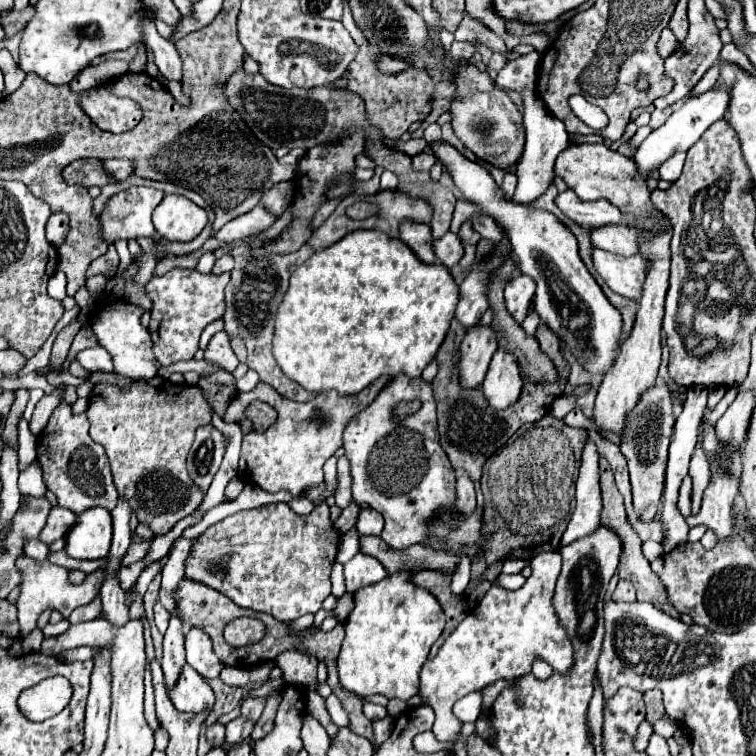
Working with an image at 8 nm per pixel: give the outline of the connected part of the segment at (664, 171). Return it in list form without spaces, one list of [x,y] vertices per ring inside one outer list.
[[[685,153],[671,155],[671,157],[659,167],[659,177],[665,179],[665,181],[675,181],[675,179],[681,175],[683,161],[685,161]]]

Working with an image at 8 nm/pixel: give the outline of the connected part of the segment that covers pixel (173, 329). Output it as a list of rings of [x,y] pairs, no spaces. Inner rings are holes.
[[[171,269],[163,277],[155,277],[147,285],[147,293],[153,299],[151,329],[153,329],[153,353],[161,365],[193,359],[199,345],[201,331],[223,317],[225,297],[223,289],[229,283],[229,273],[205,274],[195,269]]]

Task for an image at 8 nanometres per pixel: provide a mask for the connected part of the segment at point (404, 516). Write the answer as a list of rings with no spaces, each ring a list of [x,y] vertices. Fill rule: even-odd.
[[[395,375],[377,399],[363,409],[343,433],[345,457],[351,463],[353,499],[369,503],[385,519],[381,539],[393,549],[407,549],[415,543],[429,543],[429,519],[455,501],[455,471],[439,445],[435,399],[431,383]],[[421,399],[423,407],[405,421],[393,421],[391,409],[399,401]]]

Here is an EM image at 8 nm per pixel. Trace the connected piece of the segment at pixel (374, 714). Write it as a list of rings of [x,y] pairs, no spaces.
[[[365,701],[365,703],[363,703],[363,715],[365,715],[367,719],[375,721],[375,719],[383,719],[383,717],[387,717],[387,709],[381,707],[381,705],[373,705],[373,703]]]

